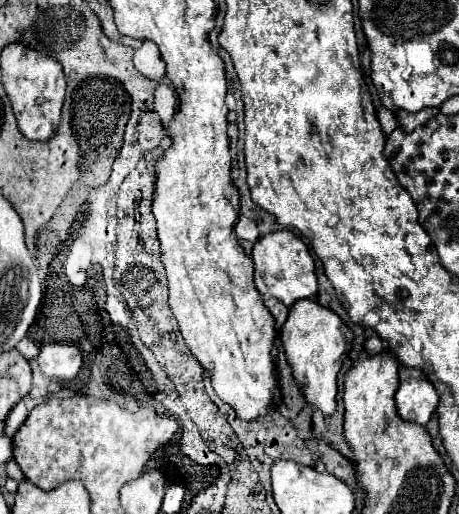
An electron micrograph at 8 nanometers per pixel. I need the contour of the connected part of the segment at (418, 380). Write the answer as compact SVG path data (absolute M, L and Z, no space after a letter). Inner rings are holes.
M399 369L399 389L395 395L397 413L403 421L425 425L439 403L431 381L419 369Z

